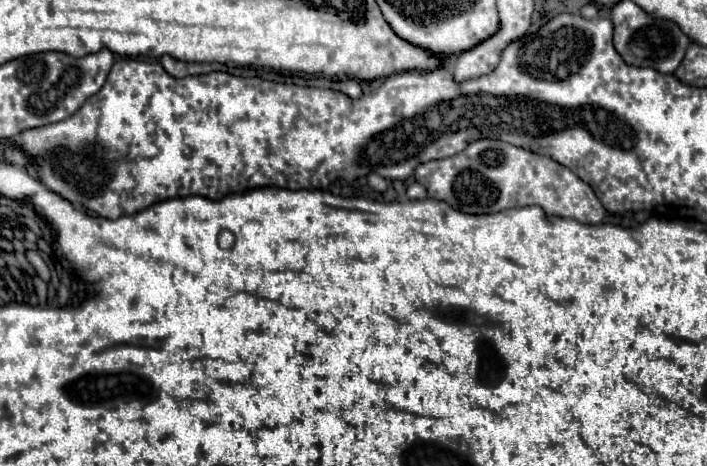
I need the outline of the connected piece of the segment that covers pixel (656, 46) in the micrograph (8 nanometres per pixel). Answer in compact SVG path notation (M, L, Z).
M619 1L611 9L611 21L615 25L615 49L619 51L625 63L635 67L653 67L661 73L673 73L683 61L687 45L691 43L691 39L681 31L681 27L675 21L653 17L633 1Z

